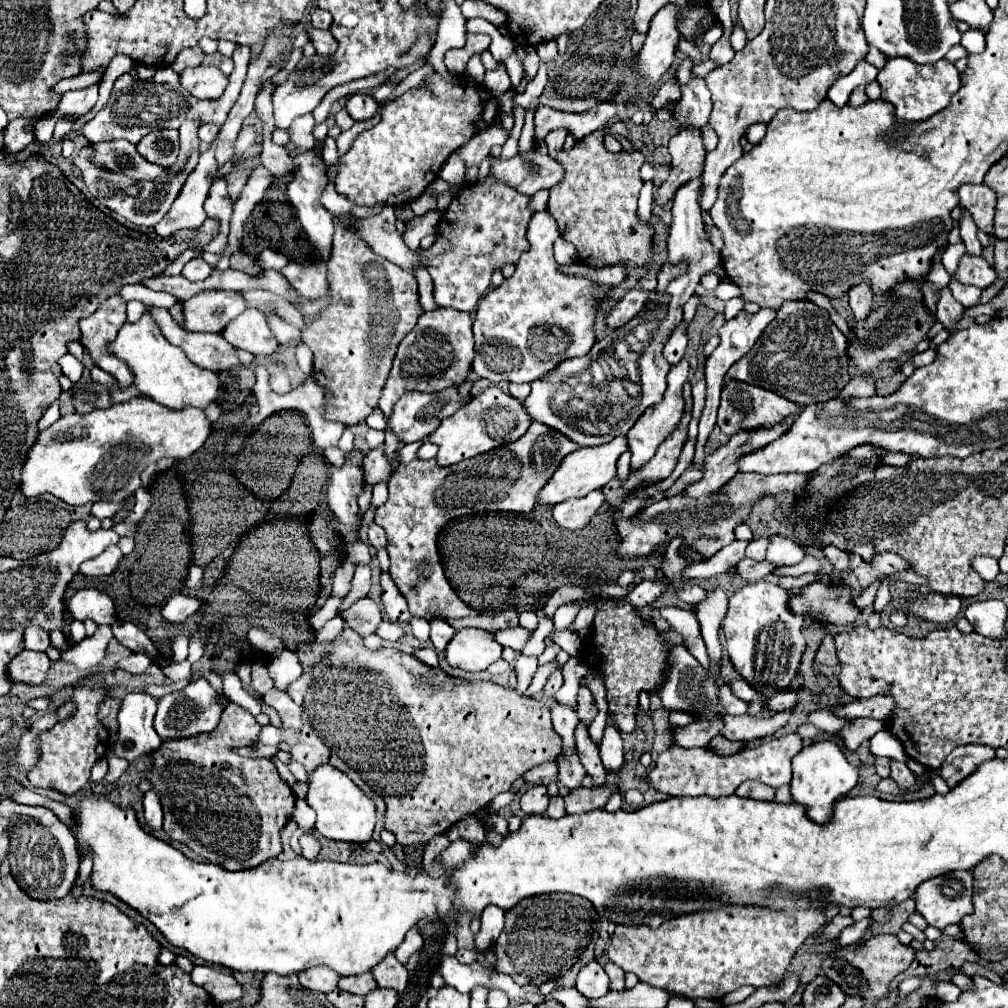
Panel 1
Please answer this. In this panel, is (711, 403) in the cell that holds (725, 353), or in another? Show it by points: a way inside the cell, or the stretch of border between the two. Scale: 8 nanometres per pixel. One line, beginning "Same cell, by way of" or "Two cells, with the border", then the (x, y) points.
Same cell, by way of (714, 379)

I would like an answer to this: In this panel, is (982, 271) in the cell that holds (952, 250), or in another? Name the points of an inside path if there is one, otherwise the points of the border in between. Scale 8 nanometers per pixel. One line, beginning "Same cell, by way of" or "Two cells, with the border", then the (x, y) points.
Two cells, with the border (954, 278), (954, 274), (956, 274), (957, 272), (960, 260), (963, 258), (963, 255), (966, 254)

